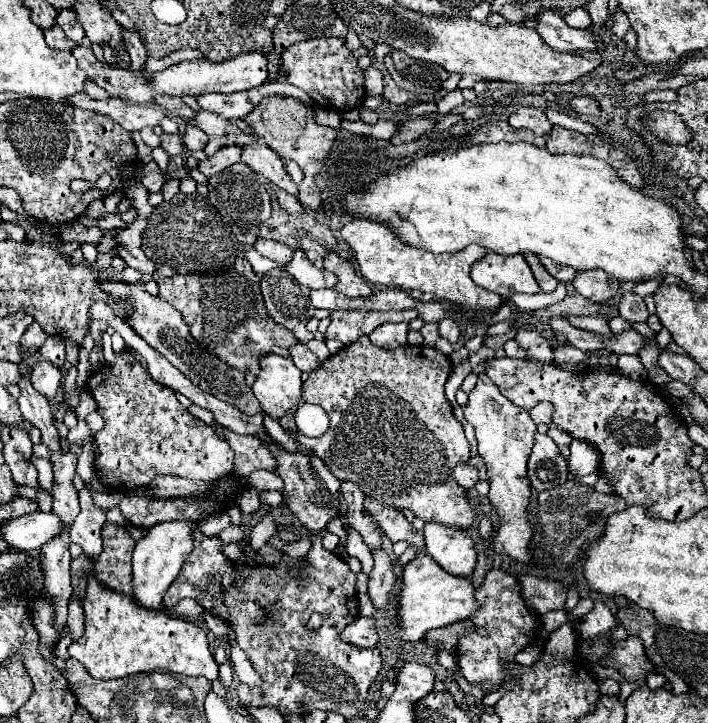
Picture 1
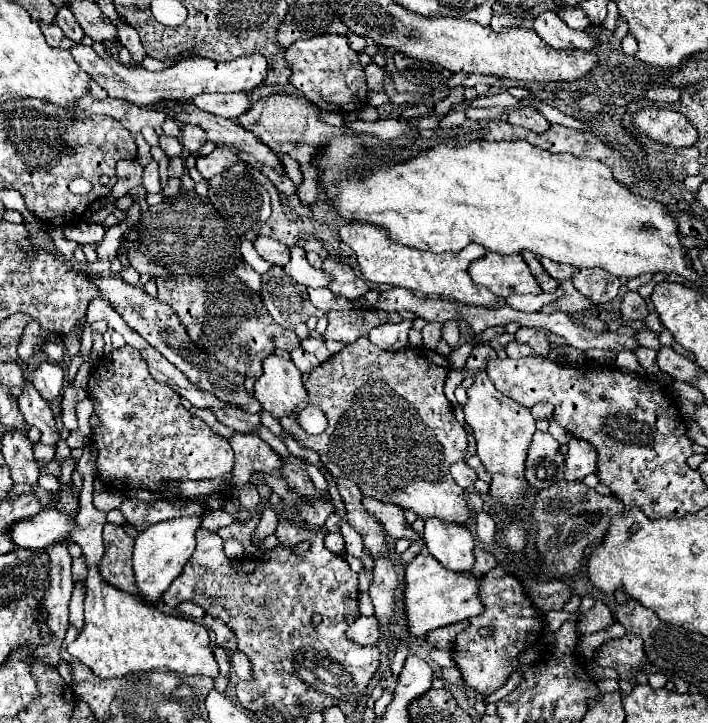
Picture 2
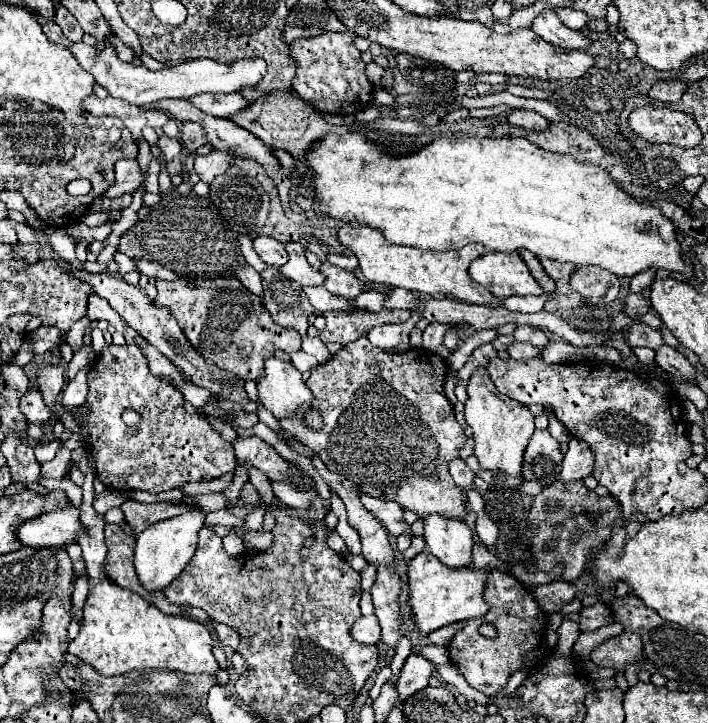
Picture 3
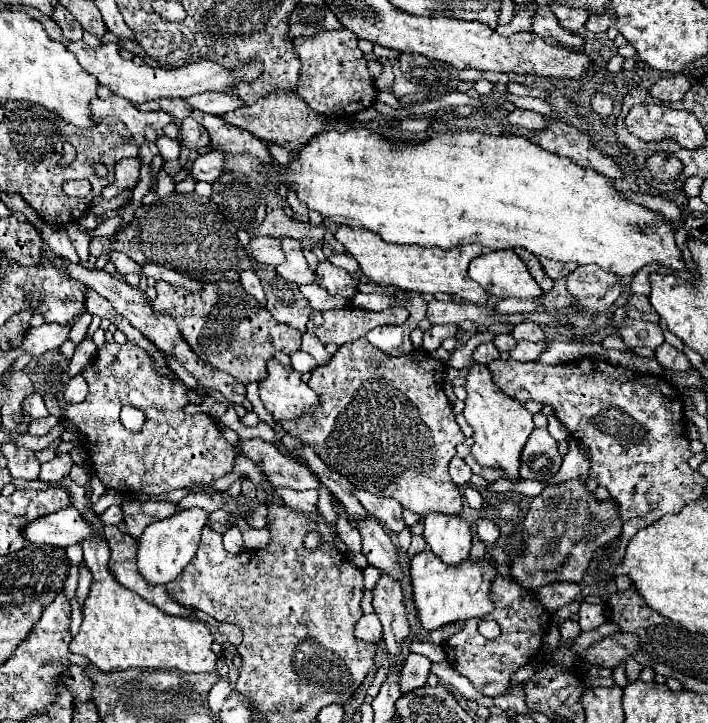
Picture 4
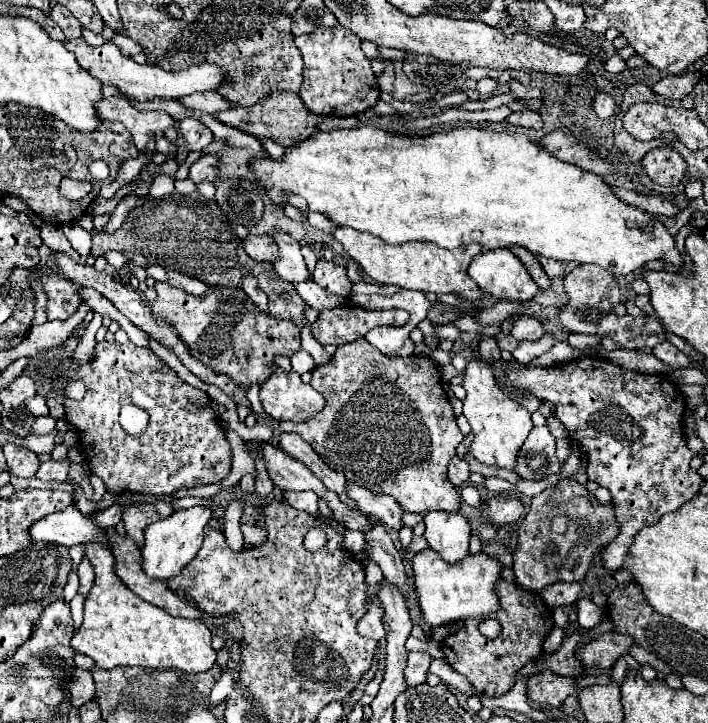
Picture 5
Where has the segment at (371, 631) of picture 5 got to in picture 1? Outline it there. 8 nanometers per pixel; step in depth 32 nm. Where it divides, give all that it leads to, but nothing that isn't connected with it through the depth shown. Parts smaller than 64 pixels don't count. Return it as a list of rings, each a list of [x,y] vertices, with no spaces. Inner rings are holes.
[[[356,618],[344,632],[342,632],[342,640],[368,648],[368,646],[376,646],[378,642],[378,632],[376,632],[376,620],[374,618]]]

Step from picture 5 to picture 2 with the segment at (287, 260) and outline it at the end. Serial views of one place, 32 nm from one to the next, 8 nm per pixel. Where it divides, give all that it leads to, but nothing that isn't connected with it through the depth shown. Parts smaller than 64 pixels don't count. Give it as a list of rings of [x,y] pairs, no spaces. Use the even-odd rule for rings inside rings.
[[[290,246],[290,262],[284,264],[284,272],[294,278],[298,284],[304,284],[304,286],[328,286],[330,282],[330,276],[324,272],[324,270],[314,270],[308,260],[306,260],[306,254],[300,246]]]

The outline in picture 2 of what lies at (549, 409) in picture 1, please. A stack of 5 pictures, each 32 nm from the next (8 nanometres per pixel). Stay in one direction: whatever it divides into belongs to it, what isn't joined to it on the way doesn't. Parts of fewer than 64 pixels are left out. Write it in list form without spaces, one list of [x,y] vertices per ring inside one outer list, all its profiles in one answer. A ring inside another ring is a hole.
[[[538,403],[530,409],[532,416],[536,421],[540,419],[549,421],[552,418],[553,411],[554,407],[550,403]]]

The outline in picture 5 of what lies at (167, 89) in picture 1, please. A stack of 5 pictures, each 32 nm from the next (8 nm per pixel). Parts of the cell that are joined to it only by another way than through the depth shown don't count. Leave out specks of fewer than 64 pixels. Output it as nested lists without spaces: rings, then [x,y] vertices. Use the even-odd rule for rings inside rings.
[[[76,38],[76,40],[66,40],[64,48],[68,48],[70,52],[76,54],[78,64],[88,70],[94,78],[98,78],[102,84],[116,84],[122,92],[122,96],[134,98],[134,100],[150,100],[150,98],[180,98],[180,96],[188,96],[194,92],[204,92],[204,90],[216,90],[220,86],[220,82],[224,80],[222,70],[216,64],[200,64],[200,66],[190,66],[186,70],[178,70],[178,72],[168,72],[164,68],[152,66],[152,64],[136,64],[132,58],[124,56],[120,52],[118,46],[114,46],[112,42],[96,48],[84,42],[84,38]]]

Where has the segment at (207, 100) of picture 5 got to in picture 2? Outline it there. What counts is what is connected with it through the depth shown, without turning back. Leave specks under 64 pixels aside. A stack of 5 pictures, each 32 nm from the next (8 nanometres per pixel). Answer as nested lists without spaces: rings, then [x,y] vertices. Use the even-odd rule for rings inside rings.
[[[260,86],[260,88],[254,88],[250,98],[248,98],[248,94],[238,92],[238,94],[200,94],[200,96],[194,96],[192,100],[194,100],[194,106],[198,106],[200,110],[206,110],[210,114],[234,120],[236,116],[244,114],[258,98],[274,94],[278,90],[280,88],[264,88],[264,86]]]

